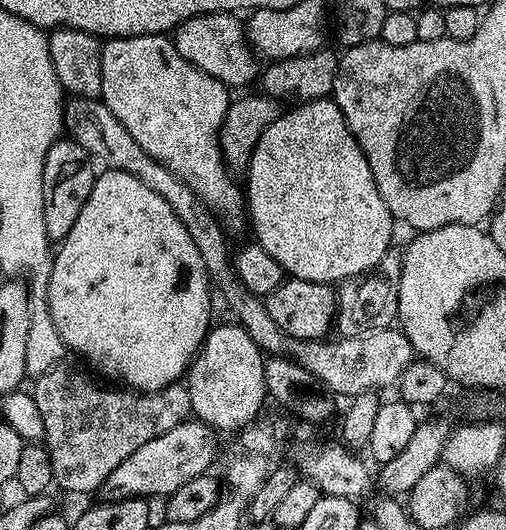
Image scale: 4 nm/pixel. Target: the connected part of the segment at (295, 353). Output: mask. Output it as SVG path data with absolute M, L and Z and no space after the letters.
M85 96L71 97L64 106L64 126L71 139L76 140L78 146L82 146L82 150L86 150L105 169L134 174L138 182L150 186L154 194L170 202L170 210L178 214L182 226L186 226L186 234L190 234L194 246L198 246L198 254L202 254L209 281L214 285L218 296L234 310L236 323L246 330L246 334L250 334L250 338L254 338L261 352L268 356L284 356L294 361L309 372L313 381L321 380L330 391L345 398L360 395L364 391L383 390L382 388L388 388L391 384L393 387L406 366L414 362L412 344L396 326L370 330L357 336L340 336L334 341L332 338L299 340L286 334L277 326L274 318L270 318L263 299L250 294L250 290L246 290L246 286L242 286L242 282L236 277L236 270L230 259L230 248L228 252L228 240L224 237L221 221L216 214L204 205L198 194L194 194L194 190L190 190L190 186L186 186L186 182L182 182L182 178L170 174L170 170L166 170L162 162L154 162L154 158L150 158L150 154L146 154L146 150L142 150L142 146L134 142L130 130L126 130L126 126L122 126L122 122L114 118L103 100L91 100Z

